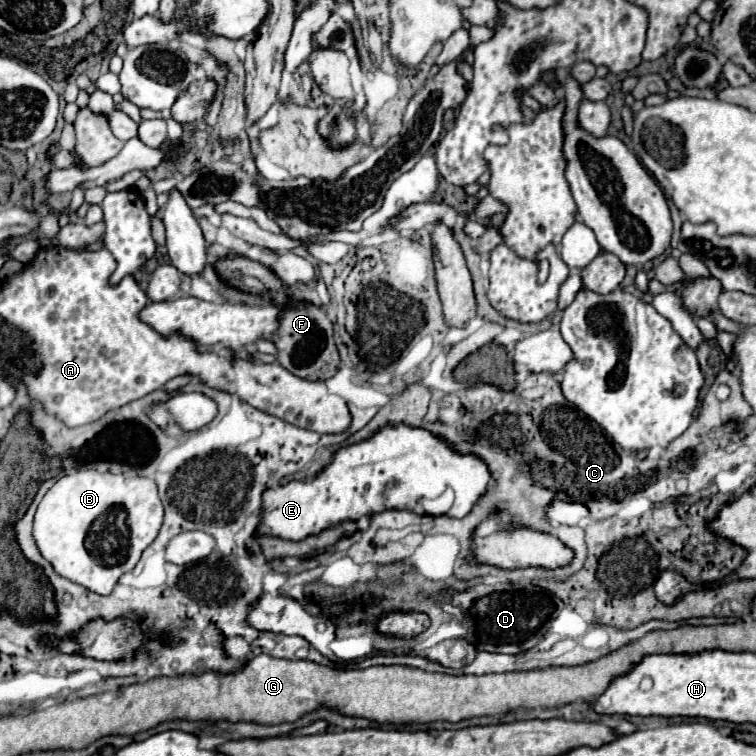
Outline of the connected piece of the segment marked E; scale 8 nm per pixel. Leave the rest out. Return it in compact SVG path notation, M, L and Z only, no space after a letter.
M385 424L371 438L361 440L351 446L343 446L335 452L329 466L325 466L313 480L291 480L277 488L267 488L263 492L263 508L259 514L259 526L269 526L271 536L285 540L305 540L307 536L315 536L335 524L345 520L359 520L361 516L379 514L385 510L411 510L419 512L417 498L435 498L445 488L453 488L455 504L451 508L451 518L465 518L479 498L489 492L491 472L483 458L477 454L459 454L445 438L433 434L431 430L409 426L409 424Z

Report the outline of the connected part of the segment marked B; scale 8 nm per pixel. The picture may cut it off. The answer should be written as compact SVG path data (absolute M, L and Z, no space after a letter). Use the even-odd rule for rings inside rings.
M79 470L59 478L45 494L35 514L33 536L57 574L105 596L121 574L135 568L143 550L157 538L163 514L155 480Z

